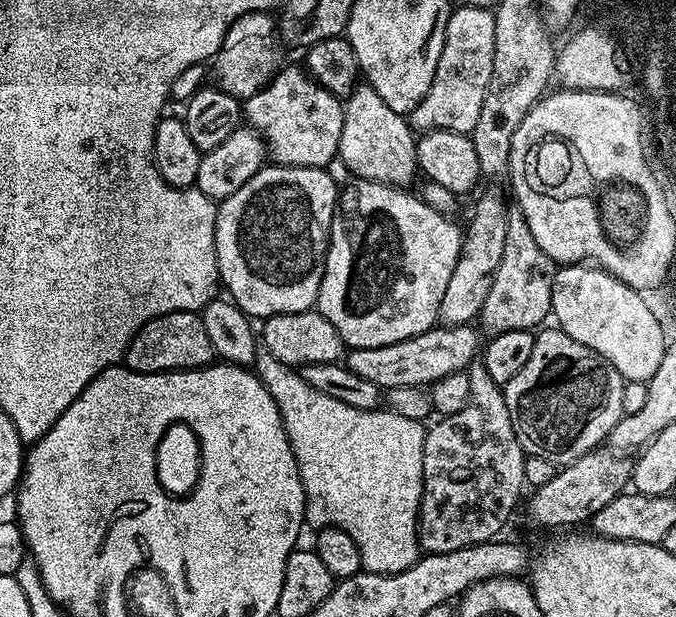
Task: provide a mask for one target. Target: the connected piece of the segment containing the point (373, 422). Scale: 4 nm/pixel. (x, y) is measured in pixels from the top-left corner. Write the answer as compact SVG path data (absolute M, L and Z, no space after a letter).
M266 350L256 353L254 371L270 390L270 398L282 414L284 429L298 462L298 474L304 487L304 523L312 530L340 528L358 546L360 567L365 572L394 574L414 566L422 555L420 546L420 499L424 489L422 460L424 458L425 425L414 418L402 418L387 410L358 410L314 390L301 378L295 367L278 362Z

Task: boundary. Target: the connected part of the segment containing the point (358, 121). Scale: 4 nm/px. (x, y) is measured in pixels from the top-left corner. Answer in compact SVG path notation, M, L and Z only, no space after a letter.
M367 82L357 83L350 95L343 101L343 106L344 121L342 122L342 142L338 153L339 163L344 163L353 172L351 174L353 177L362 180L377 180L379 184L408 186L416 174L418 176L417 137L414 135L409 121L401 113L390 110L390 106L386 106L386 102L382 102L382 98L378 98L376 91Z

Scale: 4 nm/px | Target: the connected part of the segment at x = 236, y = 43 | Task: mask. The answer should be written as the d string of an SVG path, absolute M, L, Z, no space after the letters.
M271 11L248 12L245 16L239 16L228 29L224 44L214 57L217 72L215 83L221 91L239 102L249 100L280 71L285 63L283 50L278 20Z

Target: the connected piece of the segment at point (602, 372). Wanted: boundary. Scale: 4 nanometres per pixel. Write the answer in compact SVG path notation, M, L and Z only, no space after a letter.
M559 326L551 327L536 332L534 351L526 366L503 389L514 434L525 453L563 466L607 441L610 430L624 415L622 390L626 381L597 352L574 342Z

